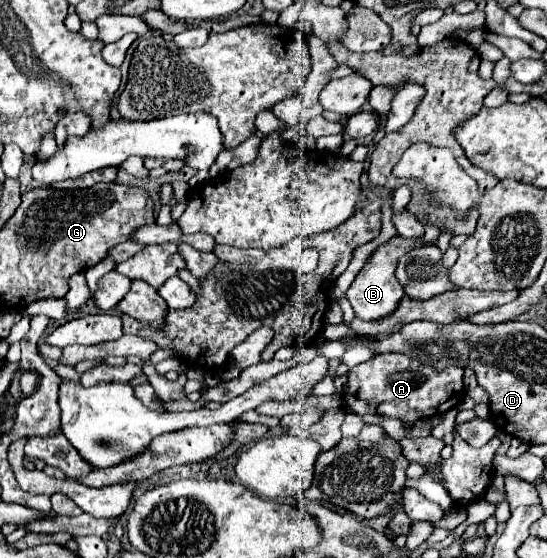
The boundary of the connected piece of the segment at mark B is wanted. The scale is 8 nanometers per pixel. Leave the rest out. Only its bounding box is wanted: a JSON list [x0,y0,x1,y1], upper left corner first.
[347,235,429,321]

